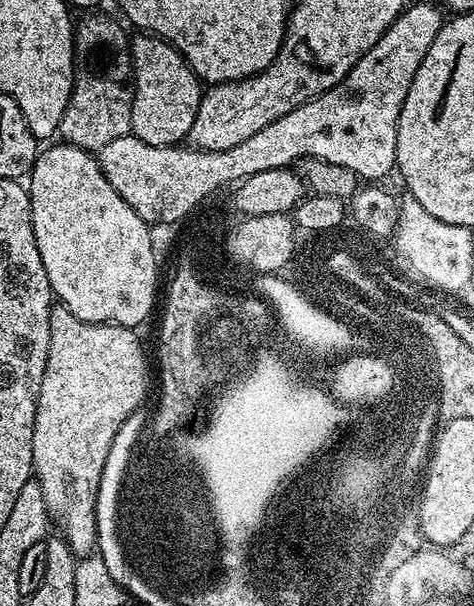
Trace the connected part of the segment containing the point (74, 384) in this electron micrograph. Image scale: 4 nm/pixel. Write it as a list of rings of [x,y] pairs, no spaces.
[[[61,304],[50,312],[50,340],[48,364],[34,421],[32,440],[33,477],[44,492],[50,521],[59,526],[61,537],[66,539],[75,556],[90,556],[98,545],[97,498],[101,474],[109,449],[121,425],[146,401],[146,354],[142,342],[129,326],[114,326],[111,322],[85,322]]]

